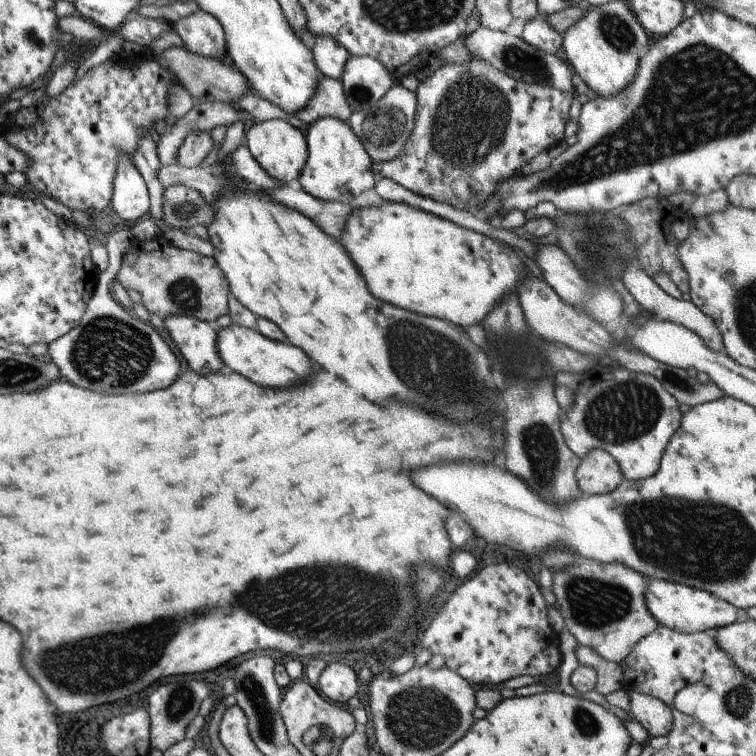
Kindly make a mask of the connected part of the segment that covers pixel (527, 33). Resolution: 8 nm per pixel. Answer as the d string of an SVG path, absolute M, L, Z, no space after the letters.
M542 14L525 23L521 32L521 39L548 55L554 55L562 47L562 35L555 32L555 29L547 24Z

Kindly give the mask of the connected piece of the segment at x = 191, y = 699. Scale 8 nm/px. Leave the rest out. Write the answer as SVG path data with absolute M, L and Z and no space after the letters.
M185 676L184 680L159 684L147 698L147 714L150 718L149 742L150 746L159 752L167 750L176 742L183 740L184 730L189 721L197 715L199 703L212 691L207 683Z

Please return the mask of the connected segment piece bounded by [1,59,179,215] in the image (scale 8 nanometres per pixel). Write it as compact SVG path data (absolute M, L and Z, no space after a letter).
M115 60L105 61L104 63L95 65L90 68L83 75L80 76L78 81L72 82L67 88L63 89L60 95L56 97L47 97L45 94L38 99L37 104L31 105L28 108L18 108L13 116L12 123L7 125L8 131L1 130L1 136L12 147L17 148L23 152L28 158L28 165L23 172L26 178L27 187L35 190L42 196L54 198L54 200L61 202L61 204L67 206L69 210L84 210L87 214L93 215L93 213L104 209L109 206L110 198L112 195L112 180L114 170L116 169L116 160L125 153L130 156L132 162L132 152L137 146L137 141L143 133L147 133L149 126L159 128L160 124L165 118L166 114L166 102L168 88L171 83L179 83L176 77L167 69L164 69L159 64L151 63L145 60L142 62L127 61L123 62L123 66L120 66L119 62Z

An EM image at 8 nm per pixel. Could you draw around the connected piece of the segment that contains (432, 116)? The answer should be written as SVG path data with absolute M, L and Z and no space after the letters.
M471 57L469 63L462 64L445 64L438 69L435 69L431 76L428 76L424 82L417 85L416 89L416 107L414 116L414 125L411 134L403 144L401 152L390 161L379 161L372 163L372 173L376 178L389 179L397 183L400 187L407 189L413 194L430 198L435 202L447 203L453 208L462 211L473 212L475 208L481 209L484 203L496 192L496 187L511 179L513 174L517 174L523 169L525 165L540 152L547 150L549 147L561 142L563 138L563 128L565 123L569 120L569 106L573 100L573 94L568 92L561 92L559 89L548 87L541 83L524 83L523 81L514 79L512 76L505 75L493 68L489 63Z

